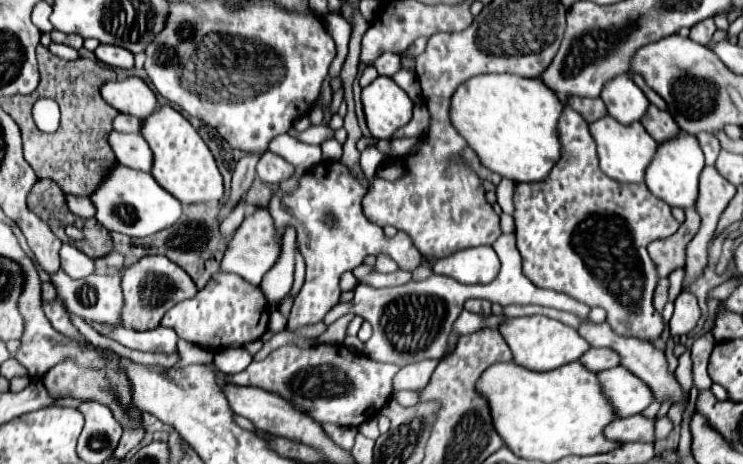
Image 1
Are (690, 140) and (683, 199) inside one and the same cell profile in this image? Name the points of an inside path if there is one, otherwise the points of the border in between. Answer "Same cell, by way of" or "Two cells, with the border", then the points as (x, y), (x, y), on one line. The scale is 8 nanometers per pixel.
Same cell, by way of (683, 170)

